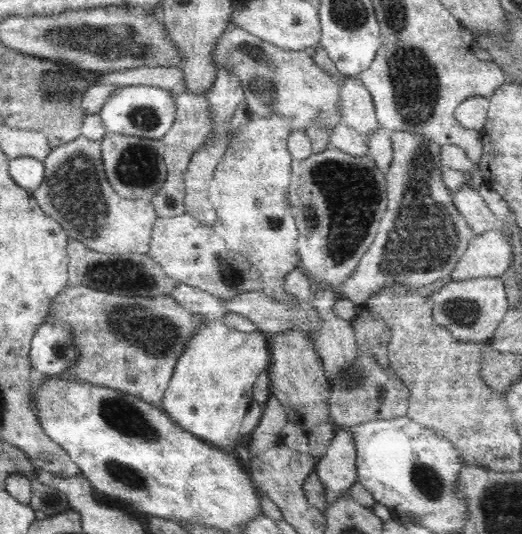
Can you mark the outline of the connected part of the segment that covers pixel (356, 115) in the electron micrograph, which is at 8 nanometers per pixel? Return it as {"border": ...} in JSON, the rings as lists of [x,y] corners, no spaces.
{"border":[[[358,76],[346,77],[340,88],[340,115],[344,124],[365,136],[381,128],[371,92]]]}

